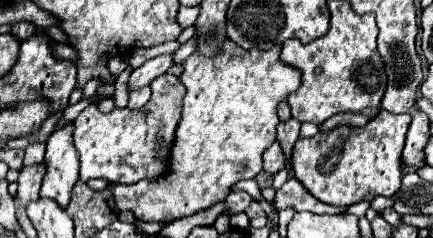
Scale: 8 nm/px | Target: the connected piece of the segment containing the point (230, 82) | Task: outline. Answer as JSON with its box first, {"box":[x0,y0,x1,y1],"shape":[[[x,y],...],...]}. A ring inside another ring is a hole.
{"box":[107,40,301,222],"shape":[[[223,40],[223,48],[215,56],[191,54],[183,68],[181,82],[187,88],[183,98],[183,116],[175,130],[175,146],[171,150],[171,172],[161,180],[141,180],[131,186],[109,184],[107,188],[115,196],[119,210],[131,210],[137,220],[143,222],[171,222],[181,216],[191,216],[195,212],[207,210],[217,202],[223,202],[231,192],[231,186],[245,178],[255,178],[261,172],[261,154],[277,140],[277,106],[287,100],[295,88],[301,84],[301,72],[283,64],[279,60],[281,46],[271,50],[245,50],[239,48],[233,40]]]}

